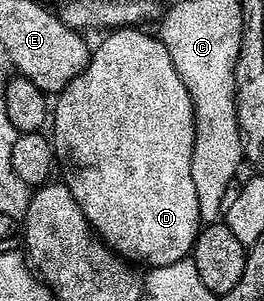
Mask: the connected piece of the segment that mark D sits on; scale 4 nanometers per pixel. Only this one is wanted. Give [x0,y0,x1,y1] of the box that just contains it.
[51,27,203,269]

